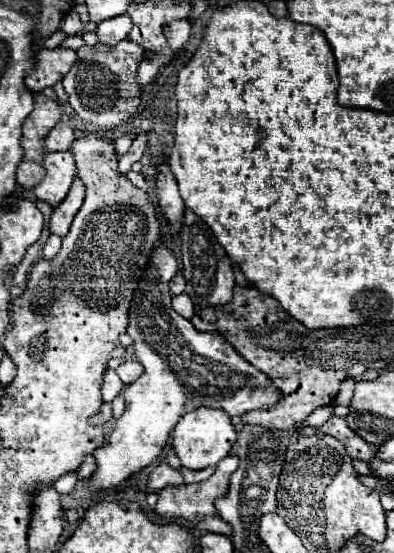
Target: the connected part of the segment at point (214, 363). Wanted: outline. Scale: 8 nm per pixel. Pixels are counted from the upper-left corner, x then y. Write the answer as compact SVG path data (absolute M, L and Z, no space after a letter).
M159 243L133 295L127 327L127 335L135 341L135 355L145 367L145 373L125 387L125 413L117 419L111 435L105 437L103 447L93 453L97 467L89 485L97 491L119 487L125 479L151 465L161 455L173 427L185 413L211 407L223 409L229 417L241 417L247 411L271 407L281 397L273 381L249 365L249 361L241 359L219 333L201 333L191 321L173 311L169 281L175 273L177 259L173 251Z

